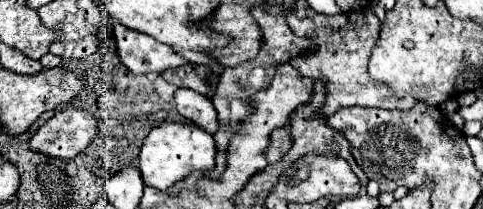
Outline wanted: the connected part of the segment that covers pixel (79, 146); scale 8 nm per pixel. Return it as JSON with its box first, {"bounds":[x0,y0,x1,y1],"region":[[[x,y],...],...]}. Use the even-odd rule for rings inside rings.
{"bounds":[30,109,98,161],"region":[[[60,109],[42,125],[42,141],[30,141],[32,151],[70,161],[96,137],[98,121],[86,109]]]}

